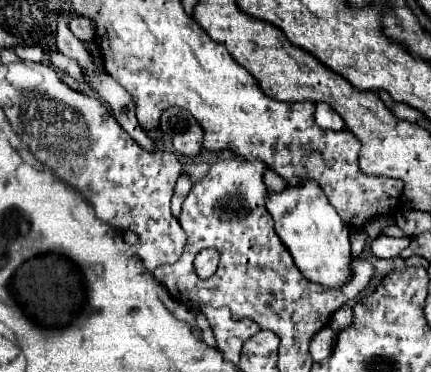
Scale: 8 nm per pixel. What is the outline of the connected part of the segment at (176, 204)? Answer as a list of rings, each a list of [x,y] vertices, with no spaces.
[[[181,173],[181,177],[177,179],[177,185],[175,185],[175,195],[173,195],[173,203],[171,203],[171,209],[173,209],[173,215],[179,217],[179,211],[181,211],[181,205],[185,201],[185,197],[189,195],[191,191],[191,179],[187,173]]]

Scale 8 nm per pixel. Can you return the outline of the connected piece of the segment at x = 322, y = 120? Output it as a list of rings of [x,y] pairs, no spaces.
[[[317,103],[315,109],[315,121],[321,129],[331,129],[331,131],[339,131],[345,127],[343,119],[339,117],[339,113],[335,113],[327,103]]]

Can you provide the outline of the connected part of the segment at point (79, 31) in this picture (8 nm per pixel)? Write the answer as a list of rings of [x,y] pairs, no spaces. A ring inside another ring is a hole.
[[[73,17],[69,27],[77,39],[93,39],[93,35],[95,35],[93,23],[89,19],[83,19],[83,17]]]

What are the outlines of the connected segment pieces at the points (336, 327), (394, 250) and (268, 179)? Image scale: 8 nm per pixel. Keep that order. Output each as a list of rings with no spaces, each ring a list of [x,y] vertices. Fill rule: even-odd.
[[[343,307],[343,309],[339,309],[339,311],[333,313],[329,327],[331,327],[335,333],[339,333],[339,331],[343,331],[347,325],[351,325],[351,319],[353,319],[353,311],[351,311],[349,307]]]
[[[381,235],[381,237],[377,237],[371,243],[371,251],[377,257],[391,259],[391,257],[397,257],[409,245],[409,241],[411,241],[409,237],[387,237],[387,235]]]
[[[269,169],[269,173],[265,173],[265,185],[269,187],[269,191],[273,193],[281,193],[287,189],[287,183],[283,181],[283,177],[279,177],[273,169]]]

